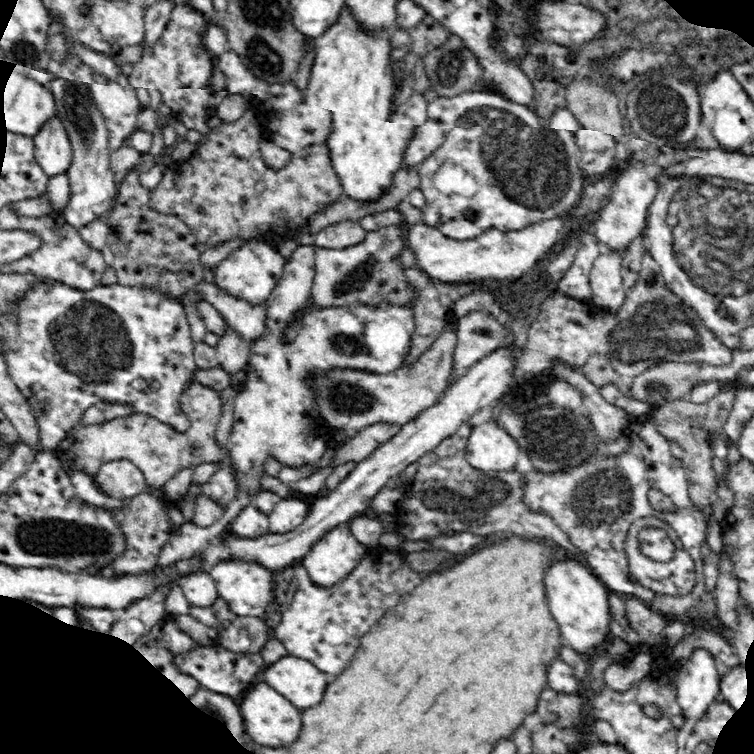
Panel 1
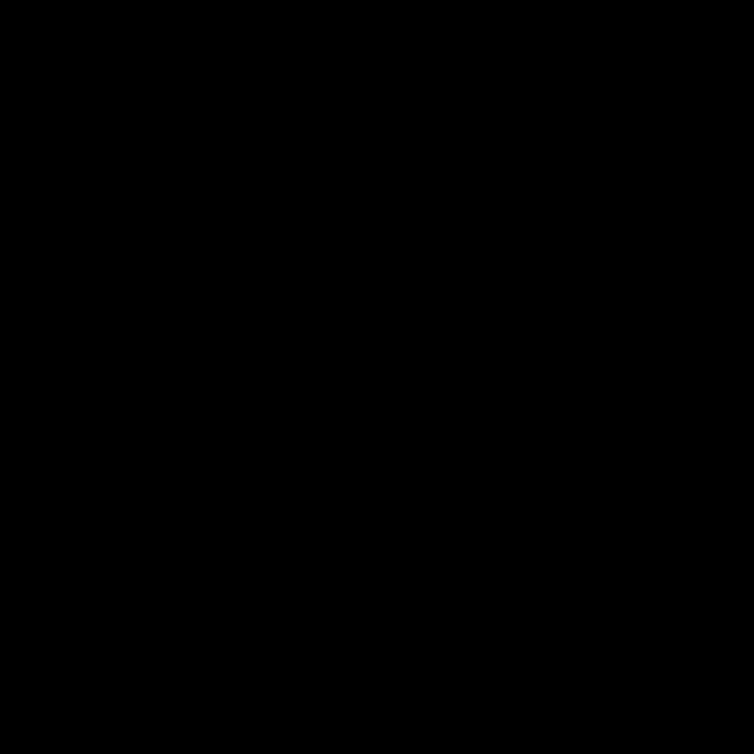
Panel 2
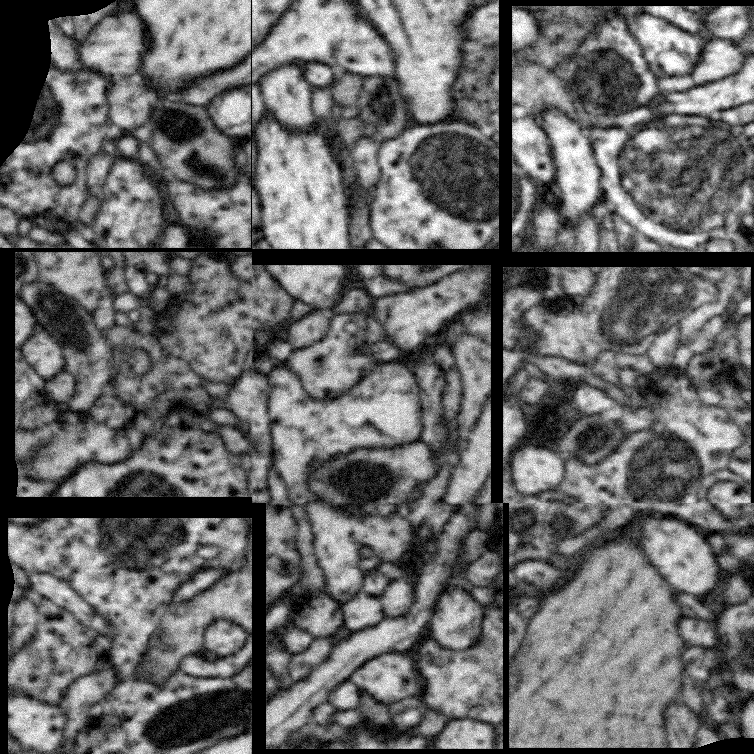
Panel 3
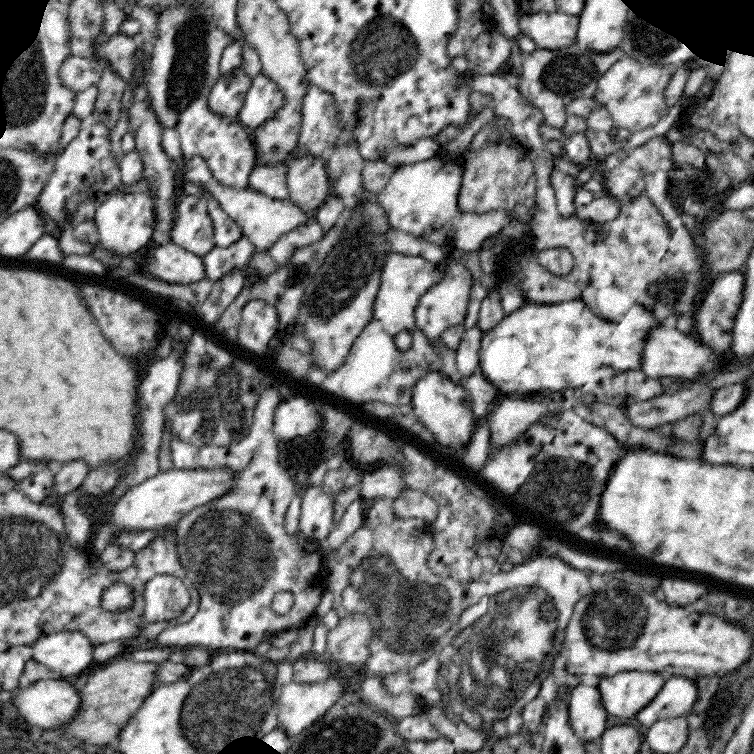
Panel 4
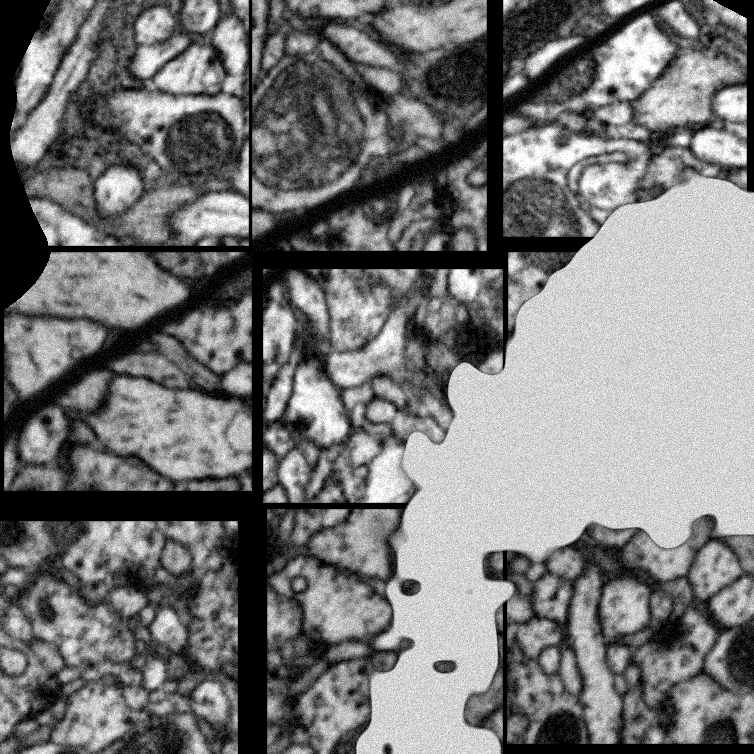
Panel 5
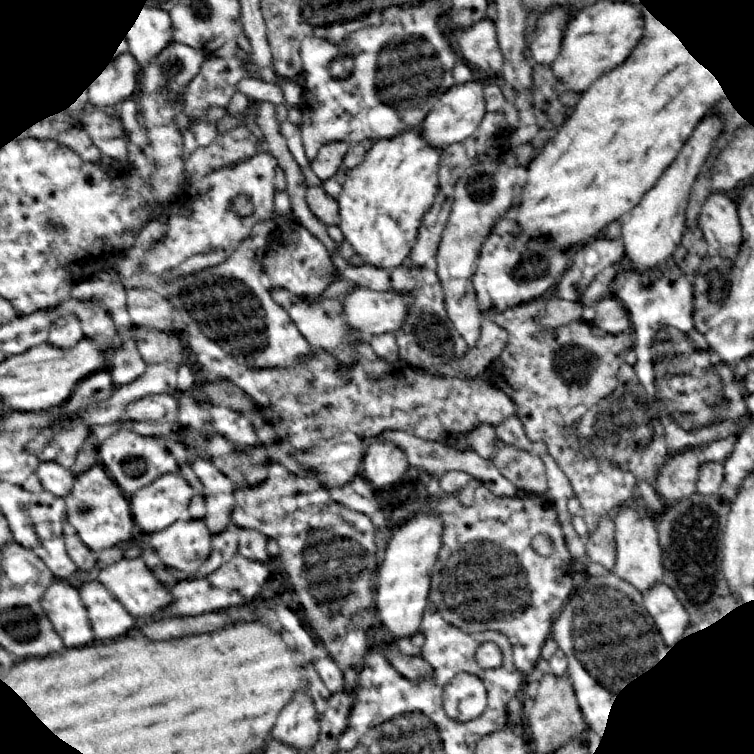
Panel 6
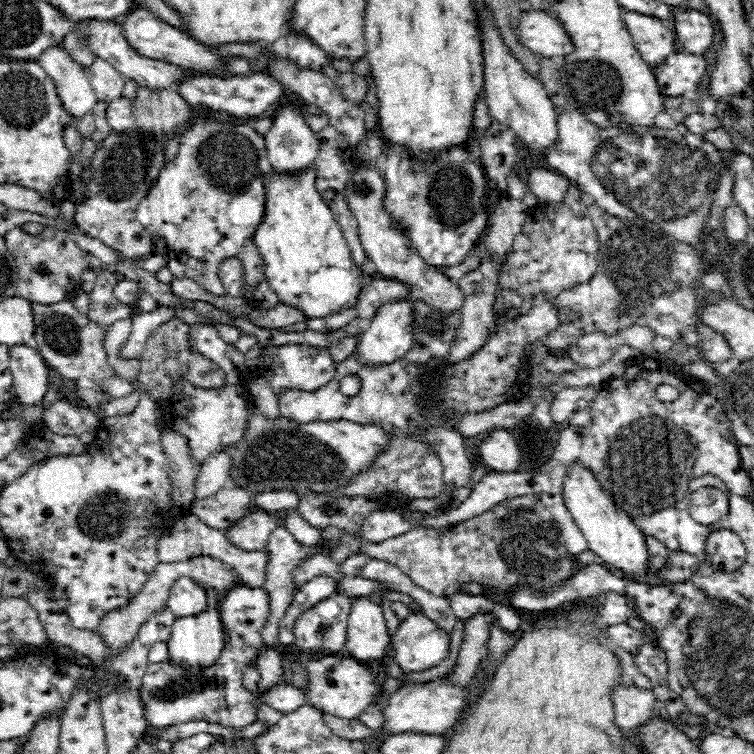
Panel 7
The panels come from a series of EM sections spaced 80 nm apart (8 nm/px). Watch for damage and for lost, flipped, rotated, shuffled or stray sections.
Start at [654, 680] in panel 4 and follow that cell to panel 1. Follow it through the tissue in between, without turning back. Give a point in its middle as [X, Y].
[727, 111]

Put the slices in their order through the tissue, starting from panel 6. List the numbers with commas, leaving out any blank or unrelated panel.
6, 7, 4, 5, 3, 1

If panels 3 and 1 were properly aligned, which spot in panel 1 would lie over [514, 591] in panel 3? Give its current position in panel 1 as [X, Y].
[402, 563]

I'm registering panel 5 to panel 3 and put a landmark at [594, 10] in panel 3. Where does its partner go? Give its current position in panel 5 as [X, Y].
[132, 119]

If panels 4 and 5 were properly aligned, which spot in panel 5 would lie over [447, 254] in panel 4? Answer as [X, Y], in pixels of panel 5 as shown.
[315, 562]

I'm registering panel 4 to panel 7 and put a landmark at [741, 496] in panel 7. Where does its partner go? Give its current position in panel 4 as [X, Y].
[163, 630]

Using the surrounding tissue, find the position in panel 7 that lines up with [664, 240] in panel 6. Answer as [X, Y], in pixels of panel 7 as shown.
[525, 91]

